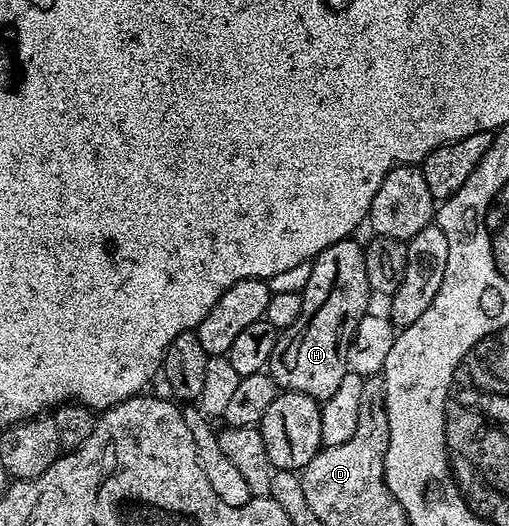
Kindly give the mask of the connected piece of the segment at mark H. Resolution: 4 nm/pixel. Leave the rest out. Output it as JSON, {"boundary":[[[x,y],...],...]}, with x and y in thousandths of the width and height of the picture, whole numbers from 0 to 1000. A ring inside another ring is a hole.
{"boundary":[[[684,454],[639,470],[611,498],[611,521],[593,559],[591,599],[583,599],[576,622],[550,631],[523,707],[550,741],[597,747],[633,766],[662,743],[670,721],[686,707],[682,662],[701,629],[701,614],[725,593],[721,578],[733,570],[725,523],[717,523],[713,466]]]}

